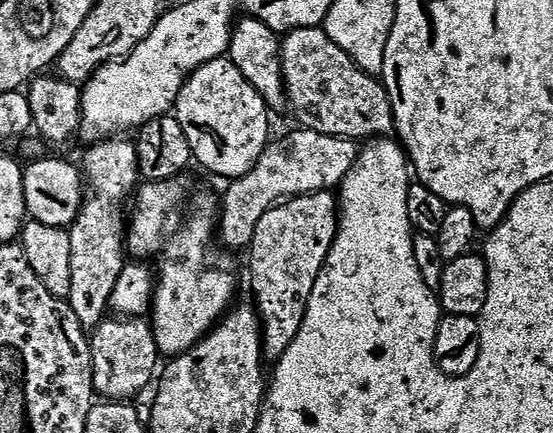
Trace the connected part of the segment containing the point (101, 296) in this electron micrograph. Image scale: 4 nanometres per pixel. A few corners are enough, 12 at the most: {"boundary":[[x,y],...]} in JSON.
{"boundary":[[131,140],[84,153],[68,306],[91,331],[126,264]]}

